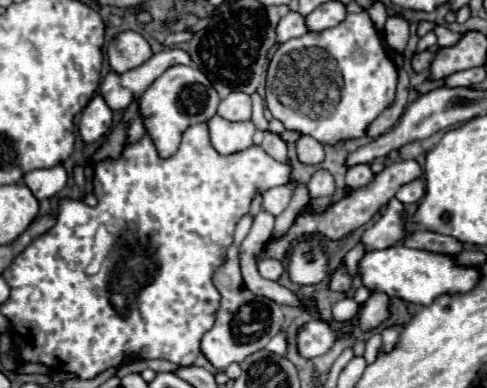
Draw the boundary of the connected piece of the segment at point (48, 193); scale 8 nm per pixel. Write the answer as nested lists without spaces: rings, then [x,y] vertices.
[[[61,164],[53,168],[41,168],[41,170],[31,170],[23,176],[25,184],[29,190],[35,194],[37,200],[45,200],[55,196],[67,182],[67,172]]]

